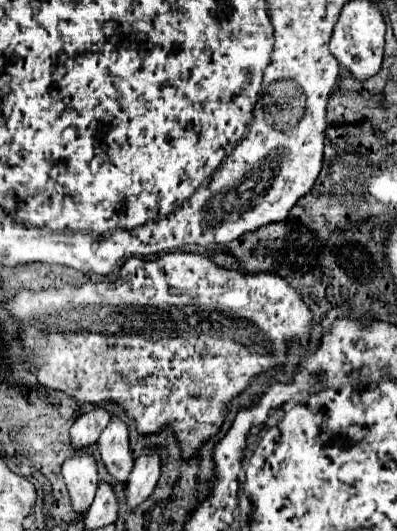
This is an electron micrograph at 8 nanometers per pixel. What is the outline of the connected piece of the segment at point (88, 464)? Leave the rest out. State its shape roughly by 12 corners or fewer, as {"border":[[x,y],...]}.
{"border":[[86,448],[62,464],[72,506],[86,512],[98,488],[98,466]]}

